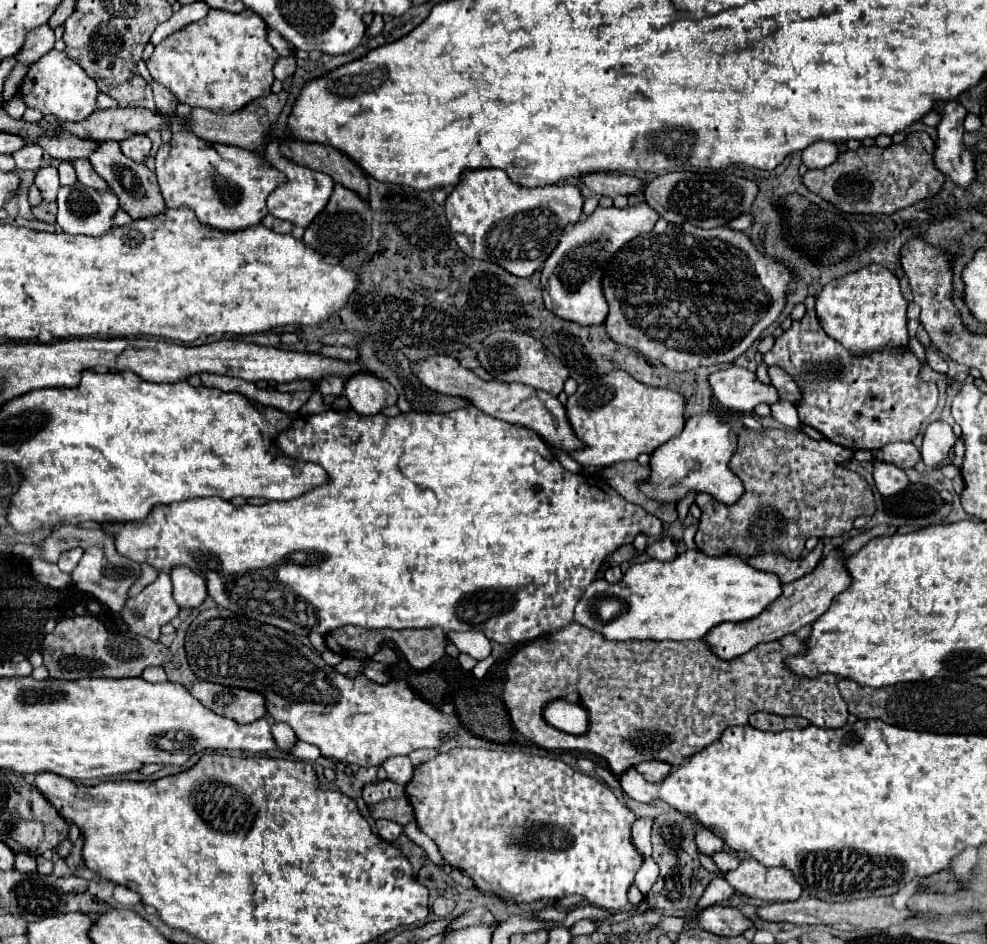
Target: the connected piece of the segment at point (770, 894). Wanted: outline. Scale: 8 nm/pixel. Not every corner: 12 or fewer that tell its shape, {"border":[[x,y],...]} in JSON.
{"border":[[741,861],[725,879],[739,893],[765,903],[801,897],[785,867]]}

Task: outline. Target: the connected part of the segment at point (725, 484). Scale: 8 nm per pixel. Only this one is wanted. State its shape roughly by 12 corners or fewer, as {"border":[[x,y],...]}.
{"border":[[713,409],[651,453],[639,491],[661,503],[743,495],[729,469],[741,421]]}

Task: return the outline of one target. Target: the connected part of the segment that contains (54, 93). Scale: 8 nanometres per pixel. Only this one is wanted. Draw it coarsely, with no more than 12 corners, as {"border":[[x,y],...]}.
{"border":[[63,51],[33,63],[19,87],[27,107],[83,121],[97,83]]}

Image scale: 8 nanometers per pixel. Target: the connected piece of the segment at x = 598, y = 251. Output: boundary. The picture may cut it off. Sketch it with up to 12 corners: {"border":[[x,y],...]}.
{"border":[[597,207],[541,269],[545,307],[601,325],[607,261],[659,215]]}

